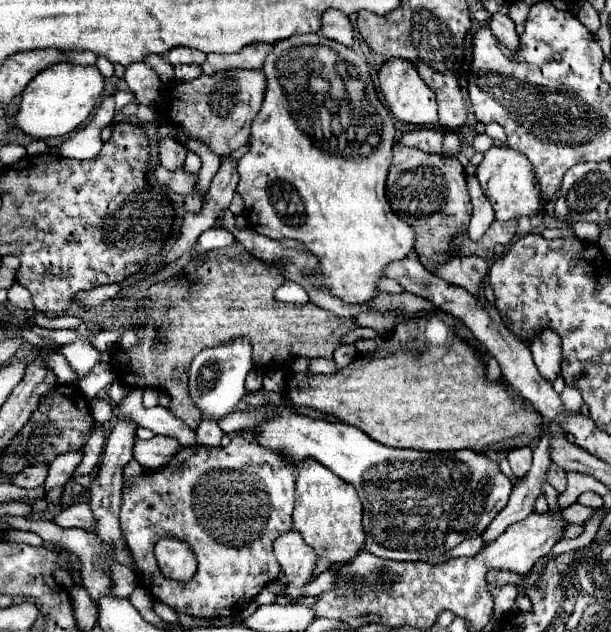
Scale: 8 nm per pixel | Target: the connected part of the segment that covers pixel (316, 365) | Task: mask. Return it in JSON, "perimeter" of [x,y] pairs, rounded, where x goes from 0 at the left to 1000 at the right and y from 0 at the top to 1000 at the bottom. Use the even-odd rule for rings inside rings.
{"perimeter":[[[509,568],[506,574],[506,587],[509,590],[545,590],[548,587],[548,578],[542,568]]]}

